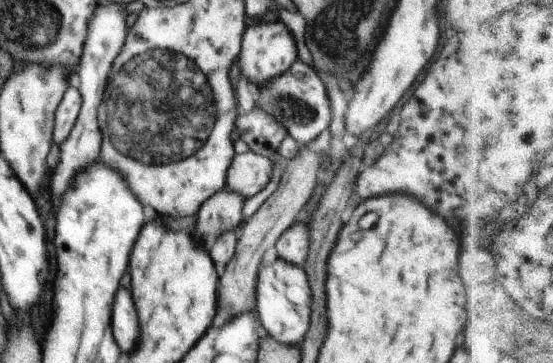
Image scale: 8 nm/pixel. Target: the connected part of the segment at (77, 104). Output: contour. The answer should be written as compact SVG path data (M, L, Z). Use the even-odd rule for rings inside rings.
M74 84L66 90L56 108L52 137L59 146L69 136L80 113L81 105L82 94L79 92L77 84Z

